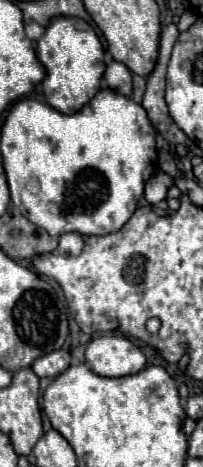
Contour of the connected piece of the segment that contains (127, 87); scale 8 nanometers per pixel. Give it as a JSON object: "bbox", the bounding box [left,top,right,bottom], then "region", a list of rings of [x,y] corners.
{"bbox":[105,62,133,96],"region":[[[111,62],[107,64],[107,70],[105,70],[105,82],[111,90],[117,90],[119,94],[125,94],[125,96],[131,96],[133,92],[133,76],[129,72],[129,68],[121,62]]]}

